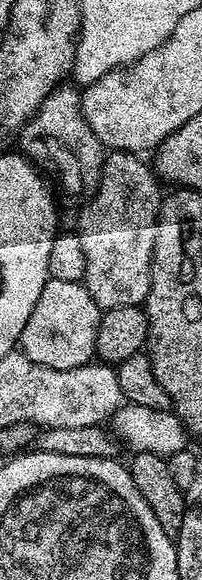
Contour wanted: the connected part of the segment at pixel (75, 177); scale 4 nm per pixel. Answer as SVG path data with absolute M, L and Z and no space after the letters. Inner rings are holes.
M59 86L48 94L48 98L36 110L36 114L21 132L16 141L21 155L35 168L41 170L53 183L57 191L70 200L85 201L94 195L102 177L104 145L88 126L82 113L82 92L77 87Z

